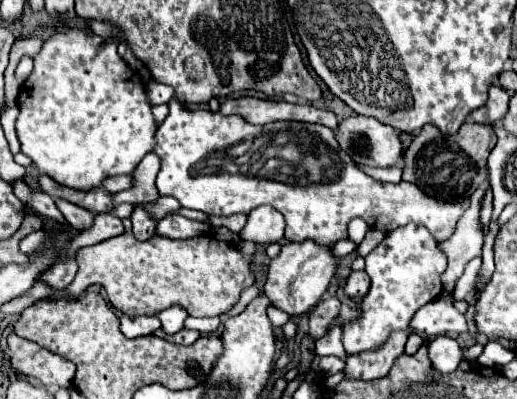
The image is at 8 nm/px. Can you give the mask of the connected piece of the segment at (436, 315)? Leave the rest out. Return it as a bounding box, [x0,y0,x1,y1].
[409,294,469,338]

